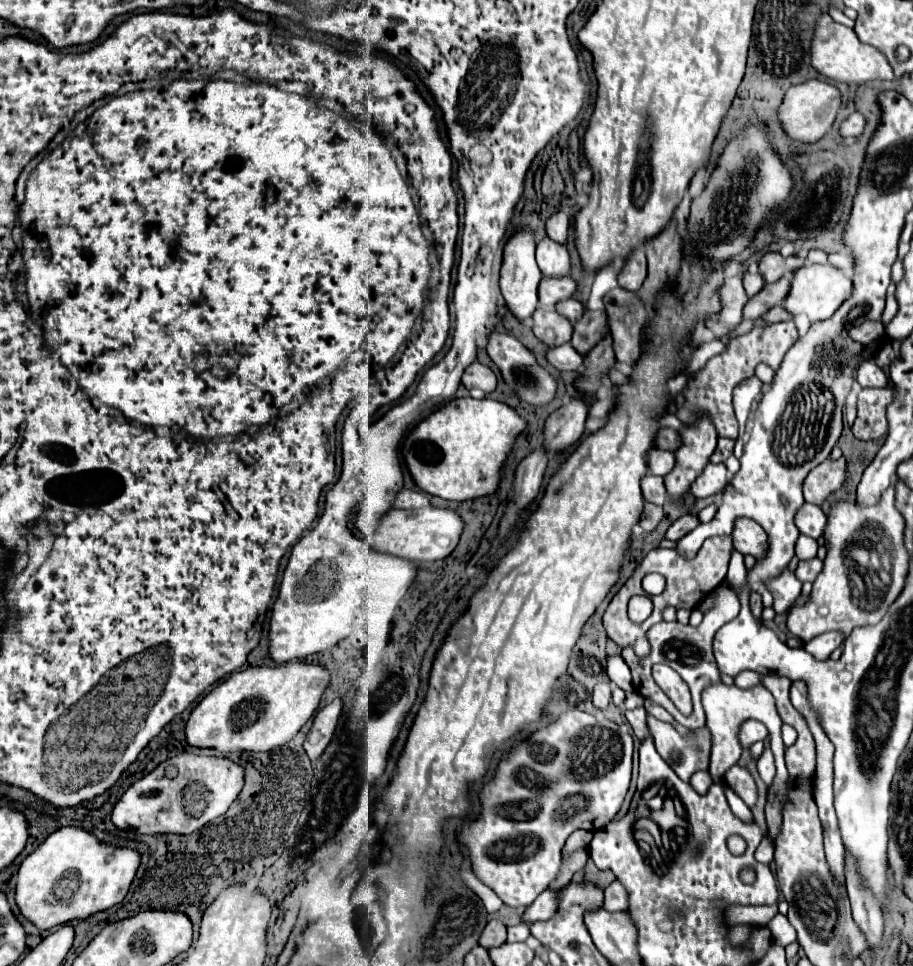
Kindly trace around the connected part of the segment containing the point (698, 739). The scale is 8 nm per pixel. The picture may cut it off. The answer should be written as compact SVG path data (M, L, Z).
M648 716L648 728L652 732L656 750L660 756L664 756L664 760L668 760L668 764L672 764L672 770L680 780L688 782L694 772L708 770L708 728L694 732L692 744L686 742L672 724L652 716Z

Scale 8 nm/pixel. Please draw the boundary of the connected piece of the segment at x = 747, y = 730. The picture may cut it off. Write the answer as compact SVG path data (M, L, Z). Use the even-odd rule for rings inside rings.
M750 720L748 724L744 724L744 728L740 728L740 742L742 748L750 748L754 742L758 740L766 740L768 738L768 730L764 728L764 724Z

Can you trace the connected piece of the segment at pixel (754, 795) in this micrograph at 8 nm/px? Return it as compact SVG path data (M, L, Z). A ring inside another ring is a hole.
M734 764L724 774L724 782L746 802L748 808L756 806L756 802L758 802L758 788L756 788L756 782L754 782L752 774L746 768Z

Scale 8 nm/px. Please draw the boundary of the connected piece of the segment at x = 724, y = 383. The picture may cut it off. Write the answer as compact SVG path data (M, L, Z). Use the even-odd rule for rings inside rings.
M778 322L778 324L768 324L766 328L754 328L748 334L736 336L728 342L726 350L718 356L714 356L704 370L700 370L694 378L688 380L686 388L682 390L684 402L682 406L678 406L676 416L684 422L684 424L694 424L698 422L698 416L708 416L712 420L712 424L716 426L718 436L726 436L736 440L738 438L738 420L734 416L734 408L732 408L732 392L734 388L754 376L754 370L760 362L778 368L782 364L784 354L788 352L788 348L798 340L798 332L794 322Z

